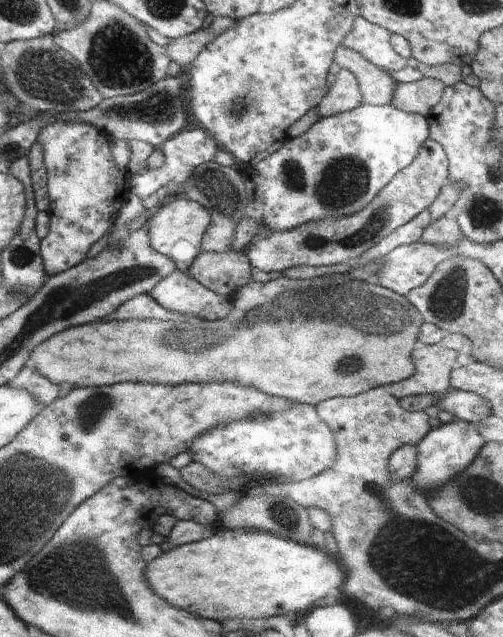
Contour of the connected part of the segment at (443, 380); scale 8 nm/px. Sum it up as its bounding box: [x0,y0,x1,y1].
[392,344,457,399]

